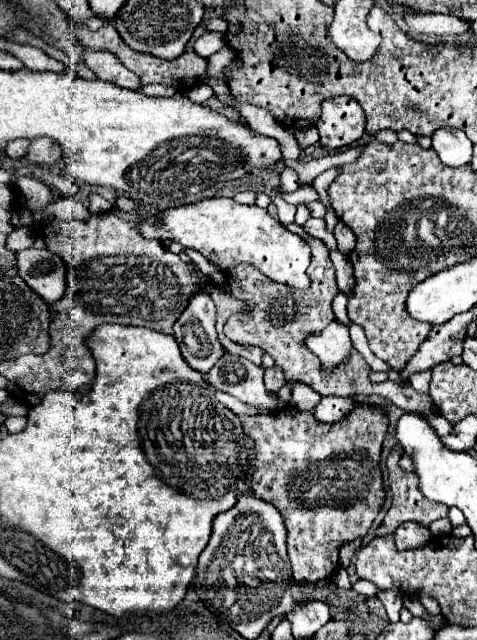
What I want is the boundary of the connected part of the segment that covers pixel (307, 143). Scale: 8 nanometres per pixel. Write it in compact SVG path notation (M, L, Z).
M308 127L308 129L296 129L294 137L298 141L298 147L304 151L306 147L312 147L318 141L318 129L316 127Z

